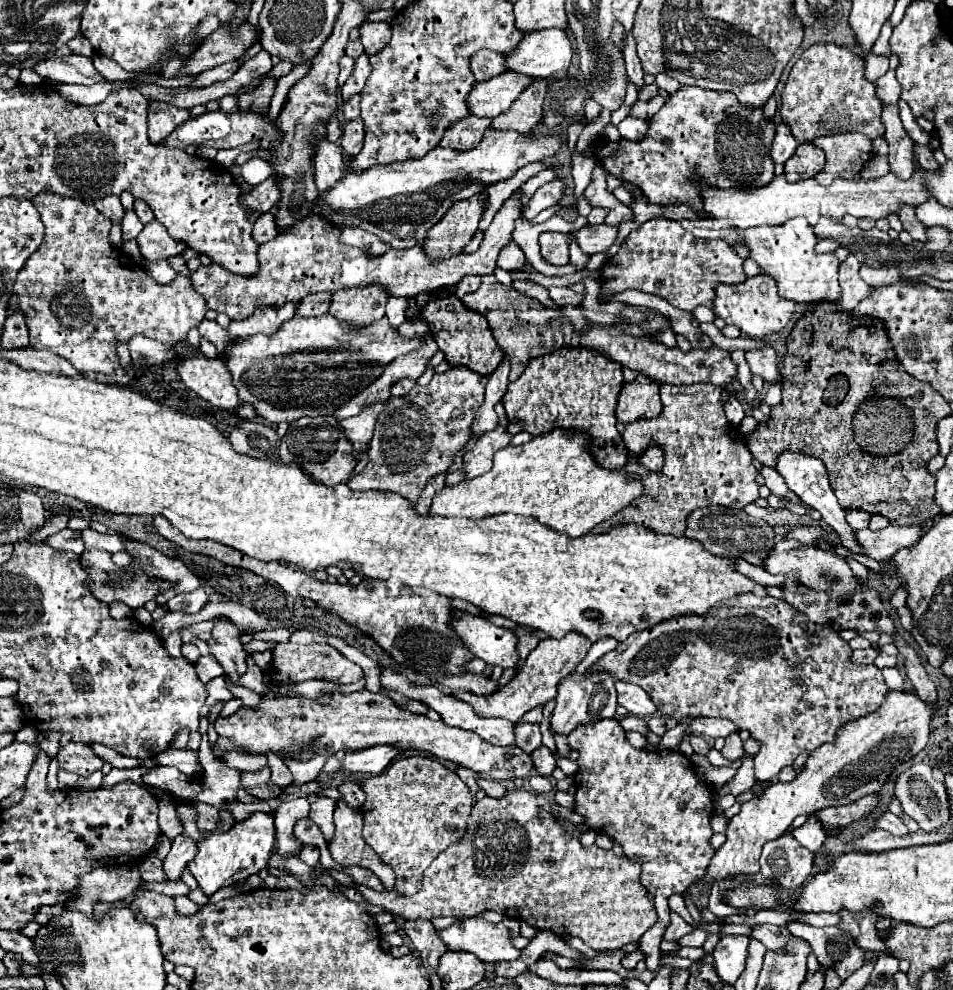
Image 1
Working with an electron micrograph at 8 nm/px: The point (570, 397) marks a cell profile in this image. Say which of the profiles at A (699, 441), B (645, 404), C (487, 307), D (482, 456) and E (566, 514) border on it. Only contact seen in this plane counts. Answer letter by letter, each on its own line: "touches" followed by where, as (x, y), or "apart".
A: touches (625, 448)
B: touches (617, 401)
C: touches (534, 358)
D: touches (508, 432)
E: touches (588, 445)

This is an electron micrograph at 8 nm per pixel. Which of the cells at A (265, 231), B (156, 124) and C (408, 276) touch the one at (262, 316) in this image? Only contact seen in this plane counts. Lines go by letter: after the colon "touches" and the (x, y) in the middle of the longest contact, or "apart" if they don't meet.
A: apart
B: apart
C: touches (265, 306)

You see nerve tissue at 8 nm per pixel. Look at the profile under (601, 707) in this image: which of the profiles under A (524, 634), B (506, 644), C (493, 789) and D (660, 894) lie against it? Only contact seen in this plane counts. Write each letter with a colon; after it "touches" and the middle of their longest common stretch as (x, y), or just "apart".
A: apart
B: apart
C: apart
D: touches (590, 722)

